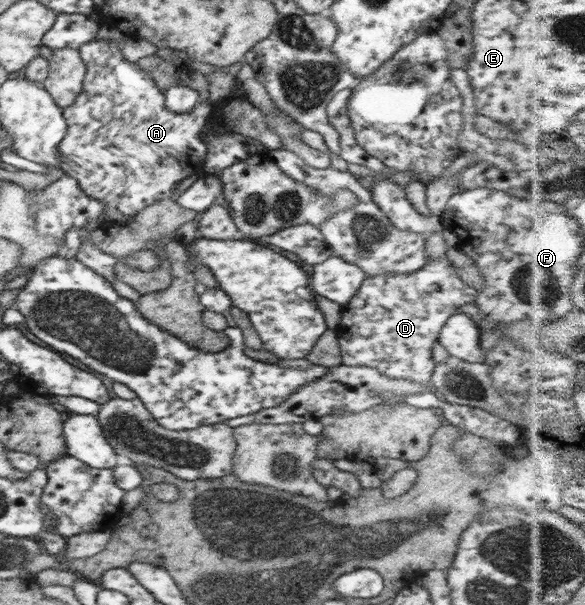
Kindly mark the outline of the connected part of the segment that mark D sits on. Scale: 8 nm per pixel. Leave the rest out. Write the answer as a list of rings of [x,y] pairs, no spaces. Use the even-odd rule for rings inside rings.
[[[446,258],[428,259],[417,271],[403,275],[394,272],[363,278],[355,295],[341,306],[339,323],[335,329],[340,363],[350,367],[369,367],[389,379],[405,379],[423,386],[429,384],[435,369],[431,350],[445,320],[455,315],[457,307],[471,304],[476,291],[466,286]]]

